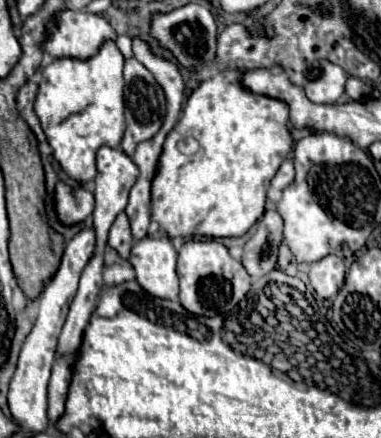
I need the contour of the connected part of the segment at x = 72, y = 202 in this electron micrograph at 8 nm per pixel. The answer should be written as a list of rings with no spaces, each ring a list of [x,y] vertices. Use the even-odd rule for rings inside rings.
[[[56,183],[54,187],[54,209],[62,225],[76,225],[86,221],[94,211],[94,195],[80,187]]]

